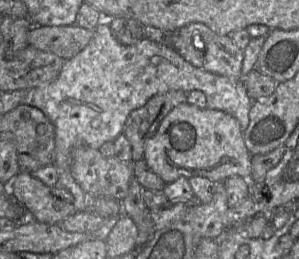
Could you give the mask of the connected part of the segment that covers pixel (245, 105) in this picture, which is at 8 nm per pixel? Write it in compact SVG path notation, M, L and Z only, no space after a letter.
M105 20L100 21L96 26L94 36L89 44L76 56L65 60L56 80L26 91L22 104L42 111L54 127L55 149L53 164L58 173L55 186L66 189L72 194L77 212L85 211L86 208L85 191L81 189L71 173L74 150L79 146L99 149L104 143L113 142L123 133L125 122L132 111L145 105L151 97L172 90L180 90L185 93L199 90L206 96L206 108L220 110L236 118L243 131L248 127L249 112L253 101L248 96L242 81L236 81L199 69L182 58L172 47L157 43L151 39L144 38L133 46L123 45L114 37L108 22Z

